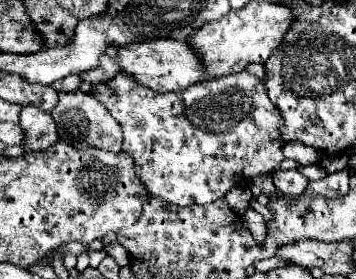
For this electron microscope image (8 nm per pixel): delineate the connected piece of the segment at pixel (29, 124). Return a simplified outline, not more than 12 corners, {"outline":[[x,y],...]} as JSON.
{"outline":[[23,108],[19,128],[27,152],[59,140],[51,114]]}

